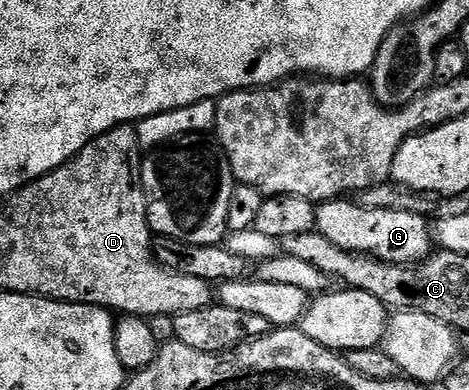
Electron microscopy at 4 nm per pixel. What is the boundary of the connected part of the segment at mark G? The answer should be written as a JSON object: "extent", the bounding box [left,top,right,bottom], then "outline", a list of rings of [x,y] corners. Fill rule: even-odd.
{"extent":[316,199,434,265],"outline":[[[348,199],[321,202],[316,208],[316,229],[332,243],[351,253],[367,253],[394,265],[419,264],[431,254],[434,235],[423,214],[393,209],[362,208]]]}

